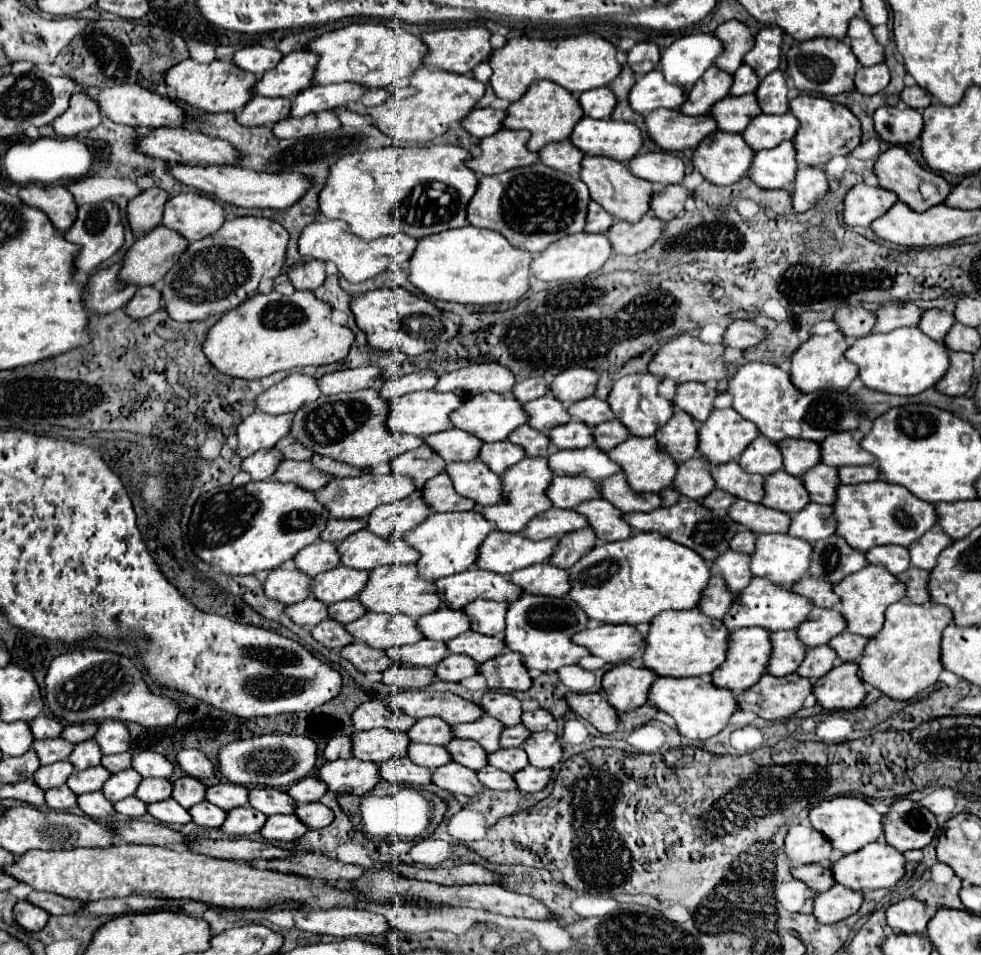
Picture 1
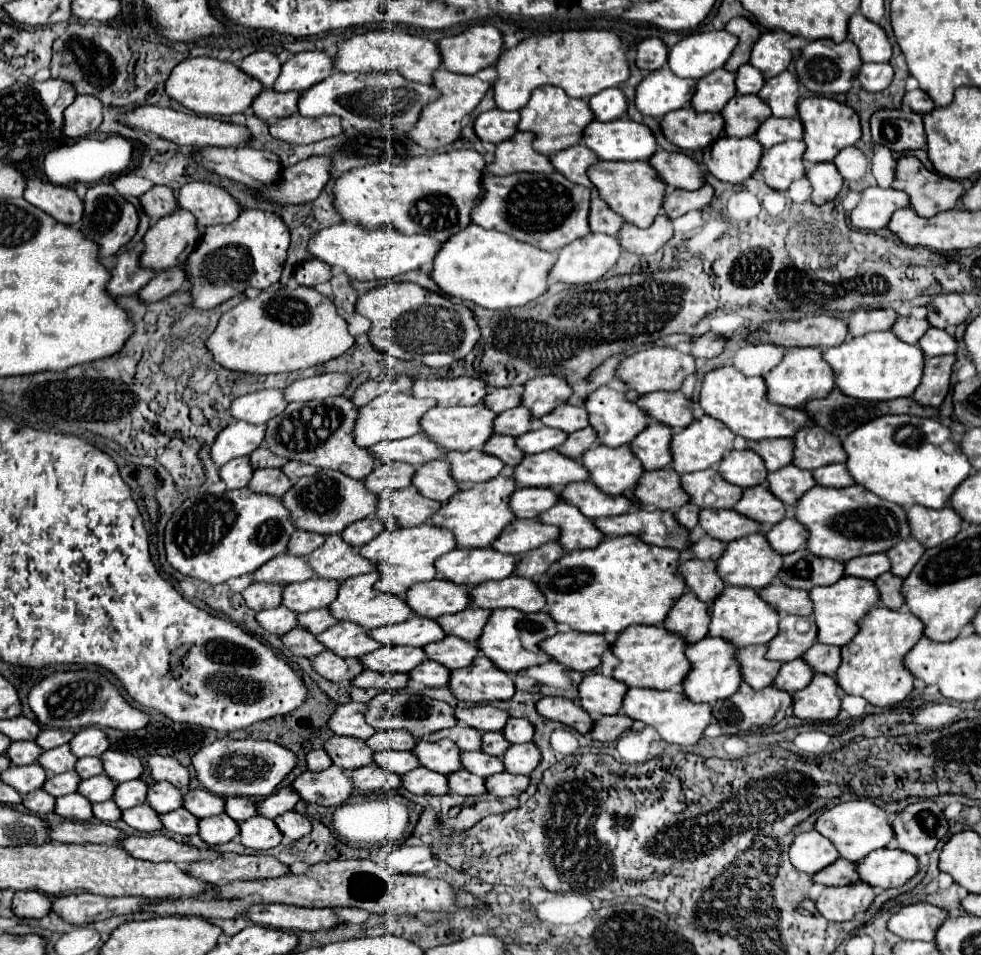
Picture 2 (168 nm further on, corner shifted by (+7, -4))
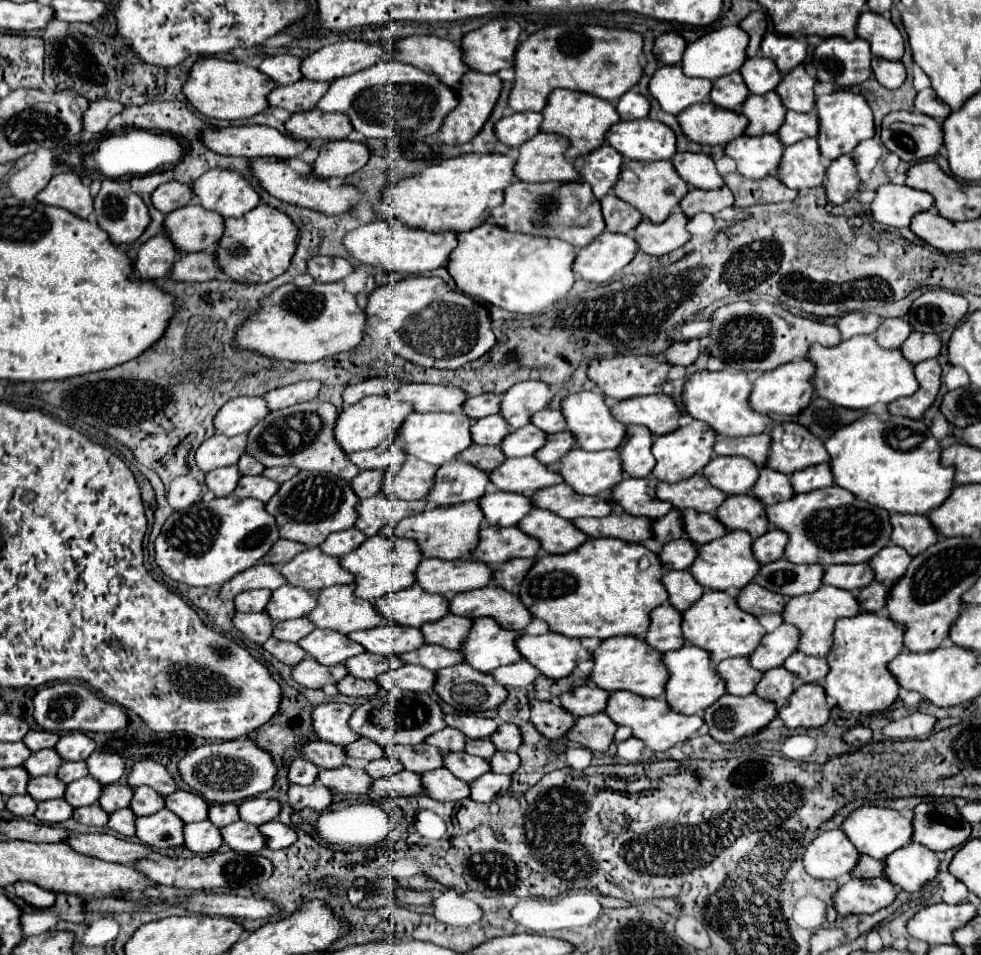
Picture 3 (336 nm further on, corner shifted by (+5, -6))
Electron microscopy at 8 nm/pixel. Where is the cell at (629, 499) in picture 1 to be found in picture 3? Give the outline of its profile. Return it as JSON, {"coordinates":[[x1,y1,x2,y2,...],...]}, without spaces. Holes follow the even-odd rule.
{"coordinates":[[554,484,550,488,542,488,530,496,534,500,536,508,550,510,566,520,574,520,580,516,594,516,602,518,612,512,610,504,602,500,600,496,582,496,576,494,570,486]]}

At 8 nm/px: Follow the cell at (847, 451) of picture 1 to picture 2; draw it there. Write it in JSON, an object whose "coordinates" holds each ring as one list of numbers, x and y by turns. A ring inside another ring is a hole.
{"coordinates":[[812,426,812,428,802,428,794,436,794,466,804,468,804,470,816,470,834,462,844,462,848,454,844,454,842,440,828,432,822,426]]}

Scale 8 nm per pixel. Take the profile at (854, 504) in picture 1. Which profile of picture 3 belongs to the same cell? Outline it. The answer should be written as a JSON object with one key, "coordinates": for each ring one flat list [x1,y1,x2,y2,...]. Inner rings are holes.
{"coordinates":[[838,486,794,494,790,500,766,508,768,524,788,534,784,558,792,564,862,564,868,562,884,546,890,546,890,516,882,508,874,508,858,500]]}

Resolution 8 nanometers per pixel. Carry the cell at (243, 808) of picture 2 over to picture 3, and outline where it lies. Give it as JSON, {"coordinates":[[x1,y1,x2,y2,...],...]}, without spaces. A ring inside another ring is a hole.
{"coordinates":[[210,804,208,820,216,824,218,828,224,828,226,824,232,824,238,820,238,806,236,804]]}

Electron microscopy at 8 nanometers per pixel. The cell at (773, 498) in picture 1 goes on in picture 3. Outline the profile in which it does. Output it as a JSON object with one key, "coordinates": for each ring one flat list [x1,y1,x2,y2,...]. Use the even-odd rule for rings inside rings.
{"coordinates":[[752,494,728,496,714,516,724,524,726,530,744,530,752,538,758,538,768,530,766,510,758,498,754,500]]}

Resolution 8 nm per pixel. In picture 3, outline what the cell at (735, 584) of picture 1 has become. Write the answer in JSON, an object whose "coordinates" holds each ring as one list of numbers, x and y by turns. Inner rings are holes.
{"coordinates":[[688,570,666,572,662,576,662,584,668,592,668,602,678,612,684,612,686,608,690,608,690,604,694,604,704,594,704,588,700,588,700,584,692,578]]}

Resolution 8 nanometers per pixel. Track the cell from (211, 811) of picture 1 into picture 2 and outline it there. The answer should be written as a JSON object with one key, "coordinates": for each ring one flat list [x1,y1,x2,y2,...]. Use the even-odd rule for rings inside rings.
{"coordinates":[[184,808,162,814,160,820,166,830,182,834,182,836,192,836,192,834,198,834,198,830,200,830,200,826,198,826,200,820,194,814,188,814,188,810,184,810]]}

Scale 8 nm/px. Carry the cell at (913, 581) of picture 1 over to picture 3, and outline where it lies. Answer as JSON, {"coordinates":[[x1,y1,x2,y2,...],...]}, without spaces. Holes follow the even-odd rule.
{"coordinates":[[870,582,868,586,864,586,856,598,860,602,860,608,862,610,868,610,868,612,878,612,884,608,884,602,886,602,886,596,888,596,888,586,886,584,880,584,880,582]]}

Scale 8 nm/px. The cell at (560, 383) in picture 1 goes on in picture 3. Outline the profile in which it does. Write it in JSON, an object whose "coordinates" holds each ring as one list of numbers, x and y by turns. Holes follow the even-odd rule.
{"coordinates":[[520,382,502,394,502,408,498,414,510,424,510,428,522,428,530,424,530,416,544,410,552,398,552,390,542,382]]}

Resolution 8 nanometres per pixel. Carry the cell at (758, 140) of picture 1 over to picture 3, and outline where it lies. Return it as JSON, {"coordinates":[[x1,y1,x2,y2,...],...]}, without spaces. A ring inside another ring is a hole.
{"coordinates":[[788,112,786,122,778,130,778,136,786,146,798,140,804,140,804,138,816,138,818,136,818,114,816,112,808,112,808,114]]}

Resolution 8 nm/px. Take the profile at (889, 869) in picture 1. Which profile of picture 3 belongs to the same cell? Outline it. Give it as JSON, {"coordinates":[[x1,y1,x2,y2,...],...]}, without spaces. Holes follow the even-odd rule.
{"coordinates":[[910,842,886,858,884,878,906,892,918,892,924,884,936,878,938,866,940,862,936,852,922,844]]}

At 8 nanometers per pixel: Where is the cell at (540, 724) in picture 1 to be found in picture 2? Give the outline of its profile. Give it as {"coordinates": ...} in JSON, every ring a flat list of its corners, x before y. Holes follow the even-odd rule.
{"coordinates":[[510,718,508,724,504,726,506,740,510,740,512,744,522,744,522,742,530,742,532,740,532,722,526,722,524,718]]}

